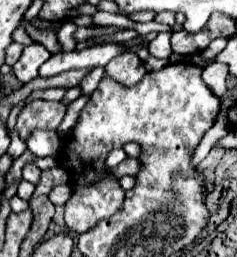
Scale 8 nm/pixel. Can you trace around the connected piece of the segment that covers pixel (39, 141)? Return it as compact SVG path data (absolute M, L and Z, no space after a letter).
M32 131L32 135L26 139L28 149L36 157L56 155L60 151L60 143L62 143L62 139L54 131Z

